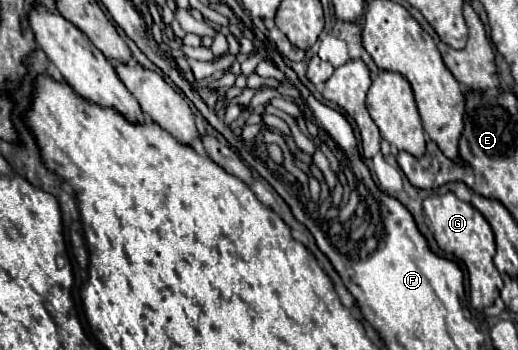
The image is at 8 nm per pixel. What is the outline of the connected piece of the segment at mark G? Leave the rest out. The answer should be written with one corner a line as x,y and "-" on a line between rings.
453,193
445,195
429,195
423,201
423,211
431,221
433,227
433,237
439,245
441,251
455,255
461,259
469,271
469,281
471,281
471,307
481,311
499,297
501,291
501,275
493,265
493,255
495,255
495,239
489,223
485,217
473,209
469,203
457,199

